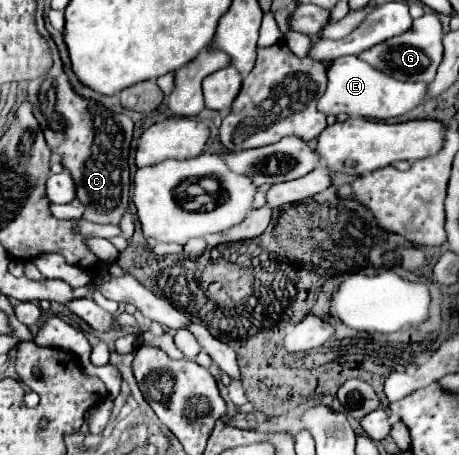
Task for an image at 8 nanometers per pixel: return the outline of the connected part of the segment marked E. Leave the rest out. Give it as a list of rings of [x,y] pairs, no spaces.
[[[344,55],[334,61],[328,69],[328,89],[318,101],[318,109],[326,115],[352,115],[352,117],[368,117],[368,119],[392,119],[414,109],[426,95],[424,83],[398,81],[382,71],[370,67],[368,63],[356,59],[356,55]]]

